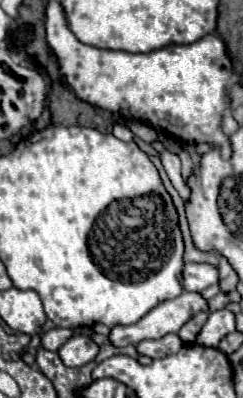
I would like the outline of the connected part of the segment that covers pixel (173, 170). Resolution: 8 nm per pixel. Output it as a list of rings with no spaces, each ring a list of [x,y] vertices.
[[[161,149],[161,163],[163,163],[163,167],[165,167],[165,171],[167,171],[167,177],[171,179],[173,187],[177,189],[177,193],[179,193],[183,199],[187,199],[187,197],[189,197],[189,189],[185,187],[183,177],[181,177],[181,161],[179,161],[179,157],[177,157],[175,153],[167,151],[167,149]]]

